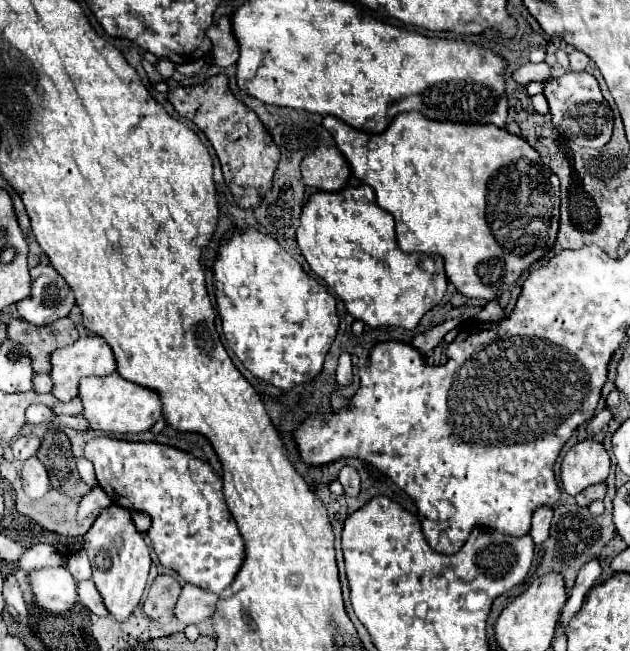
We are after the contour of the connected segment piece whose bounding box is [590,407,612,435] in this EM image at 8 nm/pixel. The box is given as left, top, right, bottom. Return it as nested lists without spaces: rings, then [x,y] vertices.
[[[604,407],[604,409],[602,409],[602,411],[600,411],[592,421],[590,421],[590,431],[592,431],[592,435],[598,435],[600,429],[608,425],[610,419],[612,419],[612,413],[610,413],[608,407]]]

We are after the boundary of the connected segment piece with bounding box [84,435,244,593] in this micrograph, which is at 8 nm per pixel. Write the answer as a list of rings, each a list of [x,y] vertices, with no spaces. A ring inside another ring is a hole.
[[[106,435],[92,437],[84,447],[84,457],[94,463],[98,485],[116,505],[122,505],[128,511],[144,511],[152,517],[148,537],[158,555],[158,561],[164,567],[176,571],[186,583],[208,589],[212,593],[222,593],[234,581],[244,561],[244,541],[230,509],[226,507],[222,495],[222,477],[216,475],[208,463],[172,445],[152,441],[118,441]]]

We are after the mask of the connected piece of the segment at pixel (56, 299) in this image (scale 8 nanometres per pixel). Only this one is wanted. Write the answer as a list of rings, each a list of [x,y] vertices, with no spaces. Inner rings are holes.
[[[36,265],[30,269],[32,293],[18,301],[18,313],[32,325],[48,325],[70,313],[74,293],[52,265]]]

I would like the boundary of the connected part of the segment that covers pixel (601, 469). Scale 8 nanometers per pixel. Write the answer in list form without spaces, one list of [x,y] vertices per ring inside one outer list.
[[[584,439],[570,447],[562,461],[562,485],[570,495],[578,495],[590,485],[606,481],[610,473],[610,455],[602,443]]]

